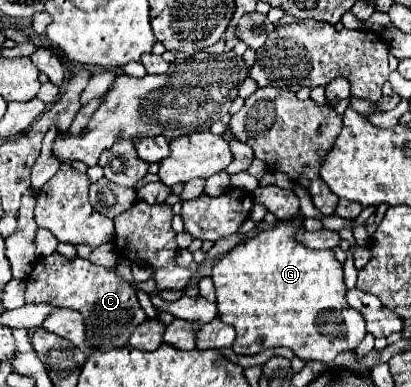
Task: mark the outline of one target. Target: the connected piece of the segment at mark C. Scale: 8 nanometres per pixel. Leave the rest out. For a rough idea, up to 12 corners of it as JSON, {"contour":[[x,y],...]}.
{"contour":[[53,253],[27,303],[83,315],[87,349],[119,349],[147,319],[115,269]]}

